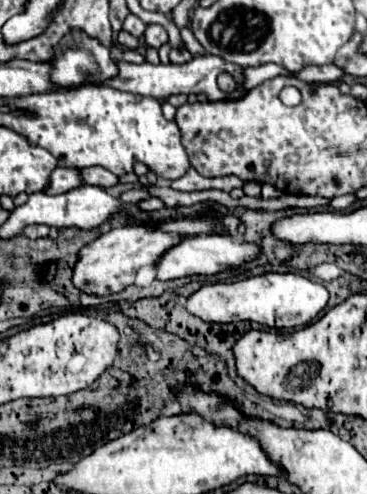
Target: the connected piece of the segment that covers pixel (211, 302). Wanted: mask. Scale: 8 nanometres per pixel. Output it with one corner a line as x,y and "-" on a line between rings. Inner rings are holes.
267,272
261,276
251,276
239,282
231,284
207,284
201,286
197,292
193,292
187,298
185,308
205,320
205,322
259,322
263,326
271,328
295,328
295,326
305,326
311,322
325,306
329,300
329,292
323,284
311,282
309,278
301,274
277,274
277,272

